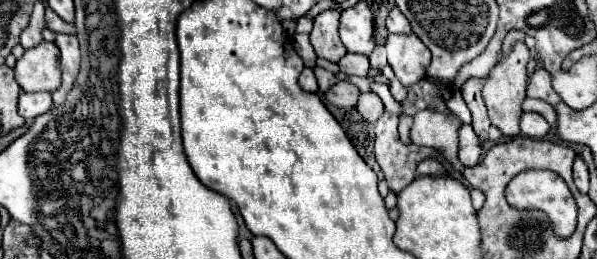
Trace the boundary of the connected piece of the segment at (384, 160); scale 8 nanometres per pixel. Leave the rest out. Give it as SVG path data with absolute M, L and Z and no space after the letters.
M383 112L375 122L375 158L393 192L401 192L415 180L417 164L425 158L441 158L441 152L427 146L403 144L397 132L401 114Z

